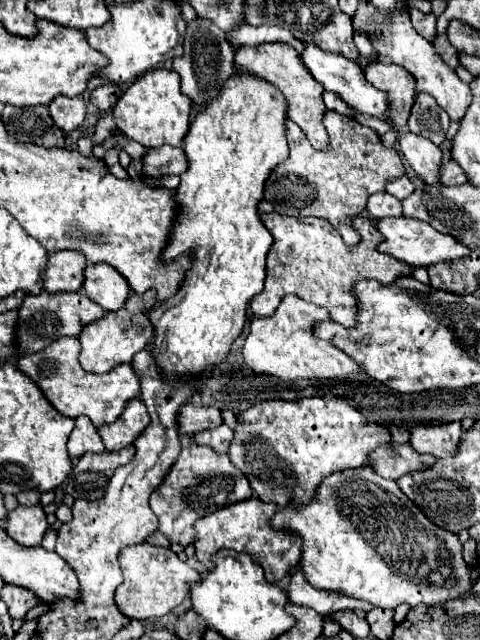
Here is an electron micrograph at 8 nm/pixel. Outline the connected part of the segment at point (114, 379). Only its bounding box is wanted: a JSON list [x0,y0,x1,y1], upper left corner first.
[16,336,140,426]

